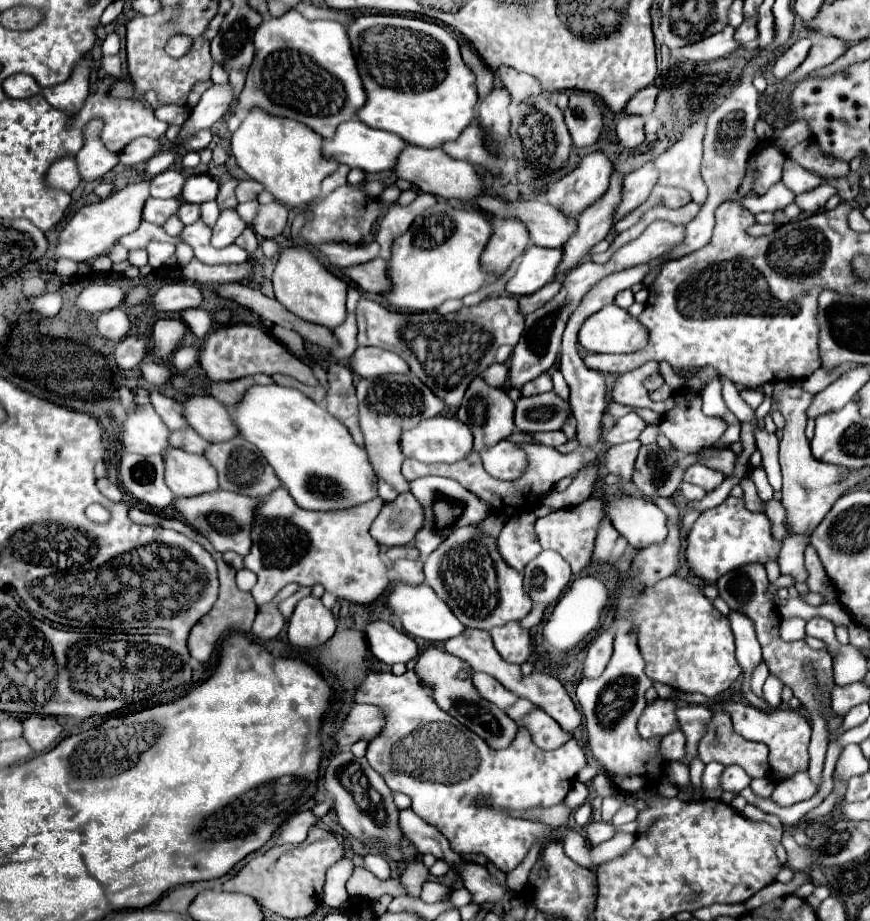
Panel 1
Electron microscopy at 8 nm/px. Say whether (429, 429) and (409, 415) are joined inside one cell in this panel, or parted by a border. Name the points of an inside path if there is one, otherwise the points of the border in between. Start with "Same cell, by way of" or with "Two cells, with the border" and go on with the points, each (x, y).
Two cells, with the border (406, 458), (400, 448), (403, 431), (416, 427), (416, 424), (423, 422), (425, 419), (447, 412)

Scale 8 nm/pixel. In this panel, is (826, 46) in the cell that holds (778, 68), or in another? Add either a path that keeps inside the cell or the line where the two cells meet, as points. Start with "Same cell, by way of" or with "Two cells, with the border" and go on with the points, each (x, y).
Two cells, with the border (782, 80), (795, 71), (807, 58), (813, 44), (813, 39)

